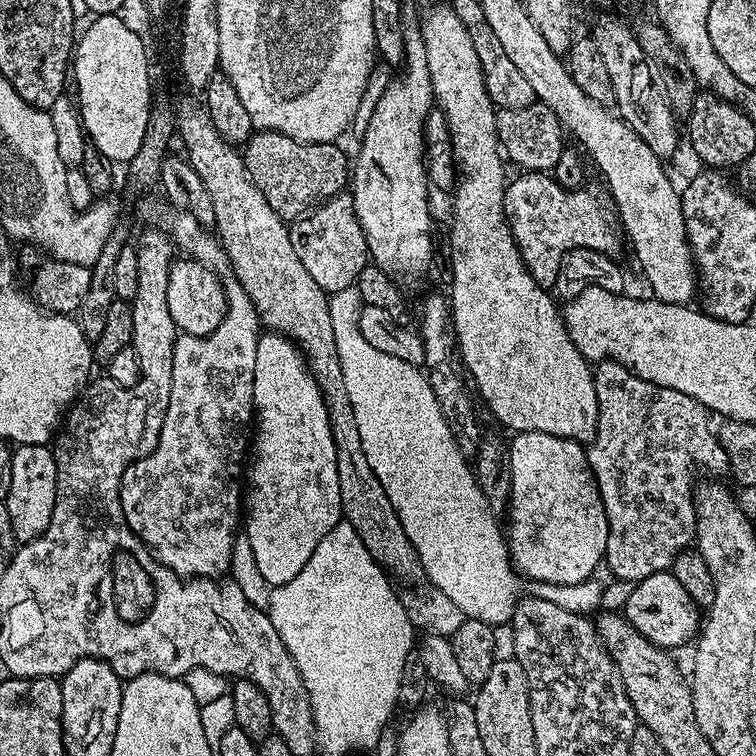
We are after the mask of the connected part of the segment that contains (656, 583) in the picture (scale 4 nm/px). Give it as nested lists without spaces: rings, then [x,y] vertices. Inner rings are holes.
[[[672,571],[650,574],[650,578],[642,578],[631,585],[632,593],[624,600],[622,614],[632,624],[638,634],[642,634],[657,648],[673,650],[680,648],[687,640],[697,639],[702,627],[702,612],[696,607],[694,598],[686,594],[682,582],[674,578]]]

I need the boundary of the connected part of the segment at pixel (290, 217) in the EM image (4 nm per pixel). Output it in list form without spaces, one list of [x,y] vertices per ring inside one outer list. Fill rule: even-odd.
[[[253,131],[242,148],[244,165],[262,198],[285,221],[291,222],[345,191],[350,180],[350,160],[336,142],[303,144],[280,132]]]

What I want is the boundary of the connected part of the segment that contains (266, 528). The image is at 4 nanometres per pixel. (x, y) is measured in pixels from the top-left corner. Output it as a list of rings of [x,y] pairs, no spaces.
[[[265,331],[258,342],[252,407],[256,437],[250,440],[250,463],[246,468],[246,534],[250,538],[250,550],[254,550],[254,558],[258,561],[258,571],[269,586],[275,586],[297,576],[298,570],[310,562],[310,554],[314,554],[318,542],[322,542],[342,518],[338,458],[334,454],[334,438],[330,434],[324,395],[308,369],[304,353],[279,332]]]

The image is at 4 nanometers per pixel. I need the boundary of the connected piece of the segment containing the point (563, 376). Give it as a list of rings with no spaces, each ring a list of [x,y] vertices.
[[[436,4],[432,9],[429,10],[428,13],[425,14],[424,17],[418,20],[420,25],[420,33],[422,34],[422,38],[424,39],[424,45],[426,46],[426,66],[430,66],[430,82],[432,83],[432,95],[434,97],[434,104],[439,111],[444,114],[444,121],[448,124],[448,139],[451,143],[451,153],[455,157],[455,163],[458,165],[459,172],[459,180],[455,185],[454,192],[456,192],[456,197],[452,200],[452,256],[456,259],[456,265],[452,268],[452,296],[450,295],[450,311],[452,313],[452,329],[456,332],[456,343],[458,345],[458,356],[462,361],[463,367],[466,369],[468,367],[467,375],[470,377],[472,375],[471,383],[474,385],[476,383],[475,391],[478,393],[480,391],[480,396],[482,399],[488,403],[488,408],[493,412],[494,415],[497,416],[498,419],[501,420],[502,423],[505,424],[506,427],[512,428],[511,431],[513,433],[518,432],[541,432],[542,434],[554,434],[555,436],[560,436],[564,440],[579,440],[581,442],[590,442],[596,436],[596,427],[598,426],[598,398],[596,397],[596,391],[594,390],[594,378],[592,377],[594,368],[593,365],[584,357],[583,354],[578,350],[578,346],[574,346],[574,342],[570,338],[570,334],[564,329],[564,319],[562,317],[561,309],[556,308],[556,304],[552,301],[552,292],[546,288],[540,288],[538,286],[538,282],[534,282],[534,278],[530,274],[530,270],[526,265],[524,265],[524,260],[520,257],[520,251],[518,250],[518,246],[514,242],[514,238],[512,237],[512,231],[510,230],[510,226],[508,225],[507,220],[504,219],[504,189],[506,187],[506,179],[504,180],[504,164],[505,161],[502,159],[502,152],[500,146],[500,139],[496,137],[496,114],[497,109],[494,107],[492,100],[488,97],[488,91],[486,90],[486,86],[484,85],[484,75],[482,74],[482,66],[478,62],[478,54],[474,50],[474,42],[470,42],[470,34],[466,34],[466,26],[462,26],[462,18],[458,18],[458,14],[452,11],[451,7],[445,6],[444,8],[440,4]]]

